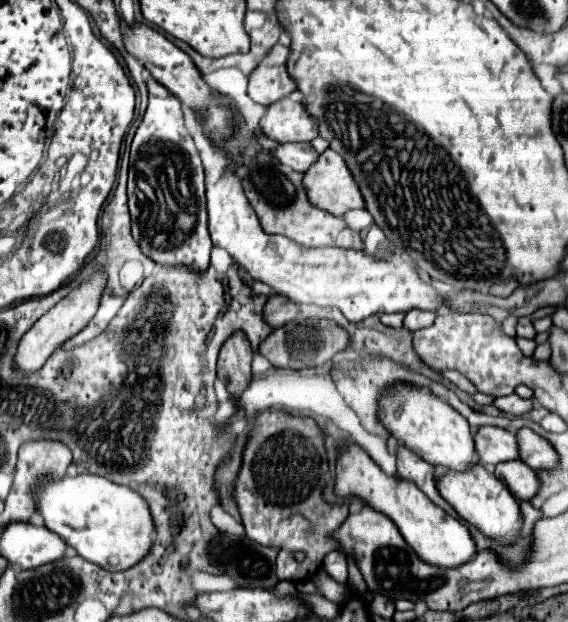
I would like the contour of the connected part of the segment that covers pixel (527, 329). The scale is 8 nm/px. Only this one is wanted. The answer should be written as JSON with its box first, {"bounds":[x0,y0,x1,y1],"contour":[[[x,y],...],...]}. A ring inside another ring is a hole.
{"bounds":[517,318,535,340],"contour":[[[519,318],[519,324],[517,324],[517,336],[529,338],[529,340],[535,338],[535,328],[533,328],[531,318]]]}

